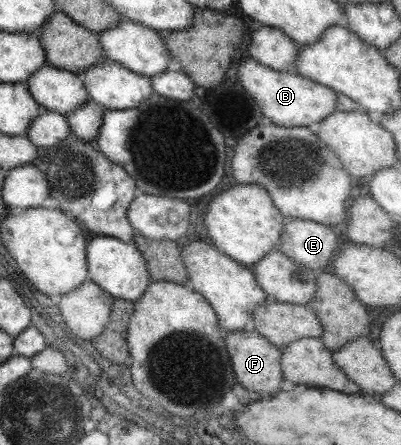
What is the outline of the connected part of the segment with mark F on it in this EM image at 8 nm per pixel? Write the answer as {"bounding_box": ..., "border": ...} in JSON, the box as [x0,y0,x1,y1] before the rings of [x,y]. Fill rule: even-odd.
{"bounding_box":[224,331,282,395],"border":[[[232,331],[224,336],[224,344],[229,354],[234,377],[247,391],[267,391],[269,395],[281,391],[282,371],[280,368],[281,349],[271,345],[257,331]]]}

